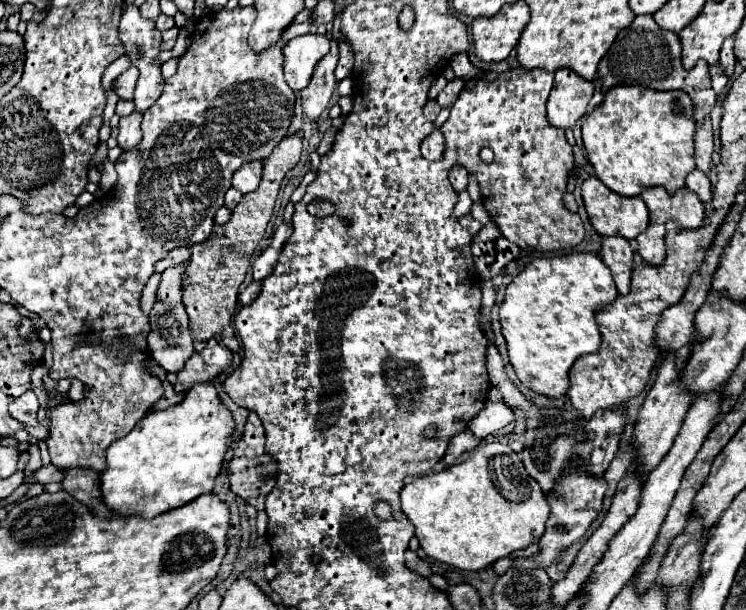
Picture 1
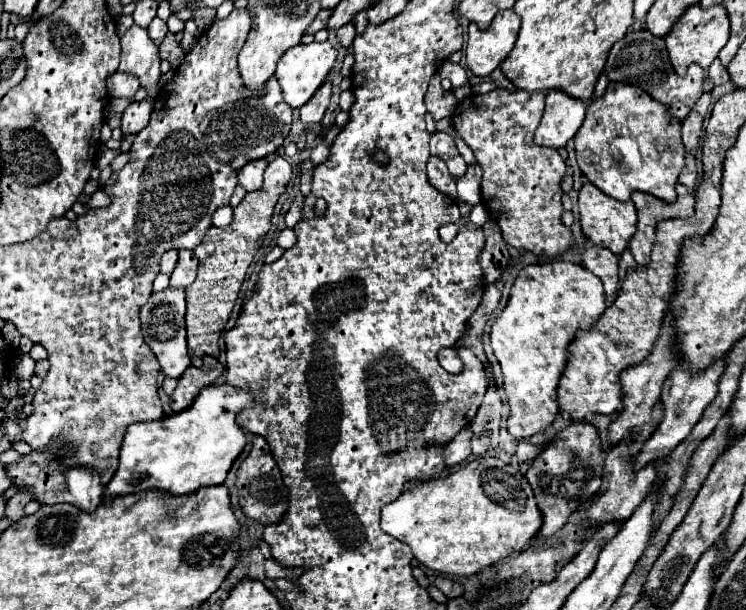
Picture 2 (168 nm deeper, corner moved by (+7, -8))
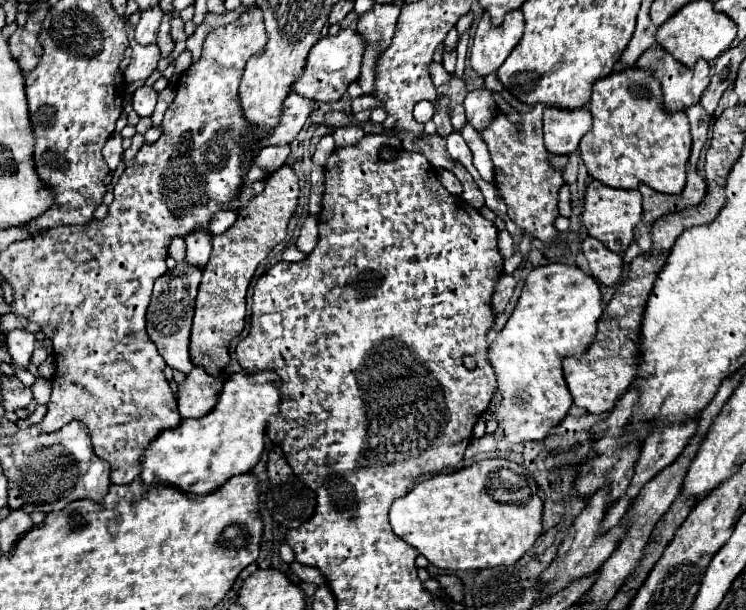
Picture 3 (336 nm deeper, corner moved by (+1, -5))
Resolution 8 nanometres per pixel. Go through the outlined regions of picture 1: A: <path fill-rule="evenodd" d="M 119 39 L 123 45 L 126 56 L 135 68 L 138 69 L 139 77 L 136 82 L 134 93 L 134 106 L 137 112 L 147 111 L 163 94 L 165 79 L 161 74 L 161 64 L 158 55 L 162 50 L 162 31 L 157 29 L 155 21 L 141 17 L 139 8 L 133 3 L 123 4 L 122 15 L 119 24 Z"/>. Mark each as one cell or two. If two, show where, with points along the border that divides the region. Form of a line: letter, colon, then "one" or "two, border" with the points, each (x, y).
A: one

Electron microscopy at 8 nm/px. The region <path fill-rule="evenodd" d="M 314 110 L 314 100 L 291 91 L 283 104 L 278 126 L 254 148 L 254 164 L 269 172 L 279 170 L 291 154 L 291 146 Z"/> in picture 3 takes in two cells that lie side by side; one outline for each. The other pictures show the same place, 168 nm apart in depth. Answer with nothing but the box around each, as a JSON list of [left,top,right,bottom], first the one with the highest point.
[[254,91,314,152],[254,144,291,172]]

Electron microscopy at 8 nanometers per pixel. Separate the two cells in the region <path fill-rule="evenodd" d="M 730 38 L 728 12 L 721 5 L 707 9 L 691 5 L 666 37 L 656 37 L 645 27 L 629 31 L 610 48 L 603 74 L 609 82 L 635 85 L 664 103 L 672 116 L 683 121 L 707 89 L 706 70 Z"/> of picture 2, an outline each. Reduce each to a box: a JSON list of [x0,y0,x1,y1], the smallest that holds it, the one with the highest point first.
[[663,4,730,76],[603,27,707,121]]

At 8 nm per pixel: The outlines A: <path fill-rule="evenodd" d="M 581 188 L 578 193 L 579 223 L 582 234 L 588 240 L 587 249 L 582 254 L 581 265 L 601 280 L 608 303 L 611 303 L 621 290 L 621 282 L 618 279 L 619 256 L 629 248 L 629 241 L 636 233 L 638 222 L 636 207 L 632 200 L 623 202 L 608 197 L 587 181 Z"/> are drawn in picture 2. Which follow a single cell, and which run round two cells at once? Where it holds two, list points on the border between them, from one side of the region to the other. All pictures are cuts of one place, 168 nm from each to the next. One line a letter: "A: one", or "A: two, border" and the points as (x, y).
A: two, border (588, 243), (604, 246), (618, 256)

